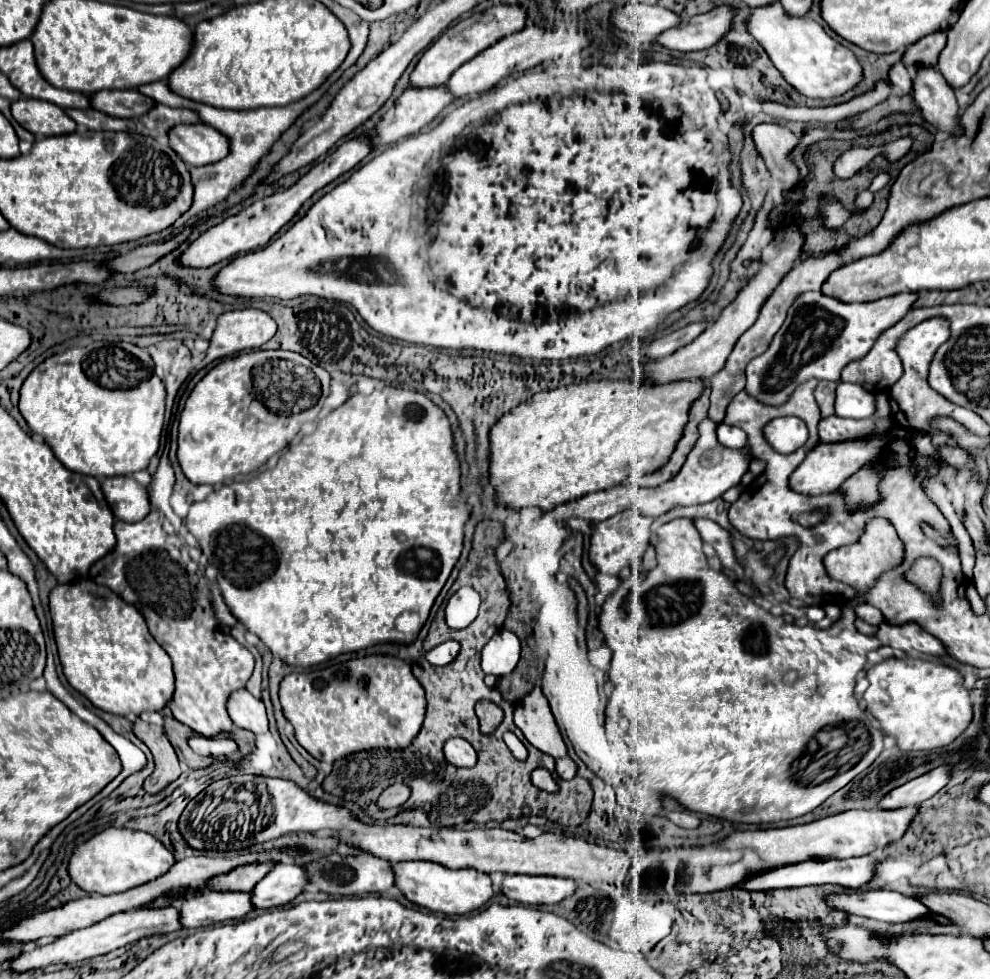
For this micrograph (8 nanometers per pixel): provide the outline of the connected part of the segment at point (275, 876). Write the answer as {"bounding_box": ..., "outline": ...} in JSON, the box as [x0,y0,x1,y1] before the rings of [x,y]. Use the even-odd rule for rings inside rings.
{"bounding_box":[251,863,307,909],"outline":[[[281,863],[275,865],[251,891],[255,909],[281,907],[295,899],[307,885],[307,875],[303,867]]]}

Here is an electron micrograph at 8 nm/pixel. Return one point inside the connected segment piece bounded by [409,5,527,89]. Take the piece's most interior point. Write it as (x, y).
(460, 43)

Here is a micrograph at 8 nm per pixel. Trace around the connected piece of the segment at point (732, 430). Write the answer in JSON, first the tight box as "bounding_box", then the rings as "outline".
{"bounding_box":[717,423,749,449],"outline":[[[719,423],[717,427],[717,439],[723,447],[729,447],[729,449],[749,449],[749,441],[743,433],[743,429],[737,429],[737,427],[731,427],[731,425],[725,425],[725,423]]]}

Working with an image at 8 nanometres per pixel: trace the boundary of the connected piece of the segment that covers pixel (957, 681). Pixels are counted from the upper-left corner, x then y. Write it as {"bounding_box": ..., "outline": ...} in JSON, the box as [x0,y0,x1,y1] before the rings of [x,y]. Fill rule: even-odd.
{"bounding_box":[865,657,973,751],"outline":[[[891,657],[873,665],[867,671],[867,679],[869,679],[869,687],[865,691],[867,709],[881,723],[883,731],[897,739],[897,745],[903,751],[929,751],[929,749],[945,747],[951,741],[955,741],[973,719],[969,691],[963,685],[961,673],[953,667],[931,663],[925,659],[913,659],[913,657]]]}

